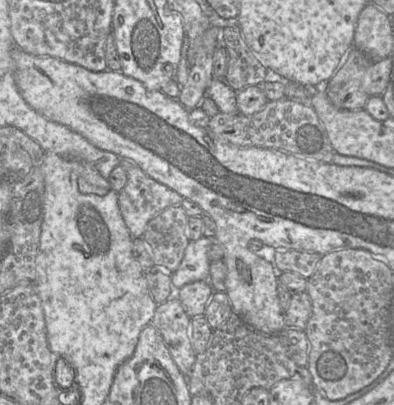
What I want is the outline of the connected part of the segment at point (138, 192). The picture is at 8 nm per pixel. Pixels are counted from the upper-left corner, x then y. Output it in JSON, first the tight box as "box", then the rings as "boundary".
{"box":[118,159,183,238],"boundary":[[[127,159],[120,165],[127,173],[127,183],[118,193],[119,208],[133,238],[142,238],[148,222],[168,207],[180,205],[183,197],[149,177]]]}

